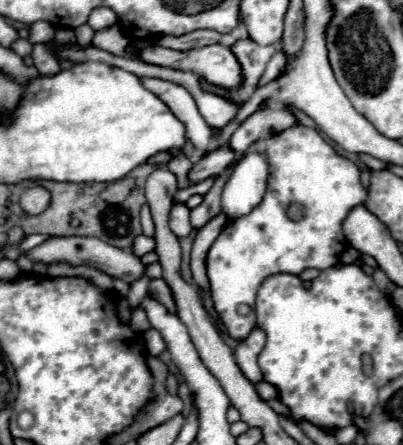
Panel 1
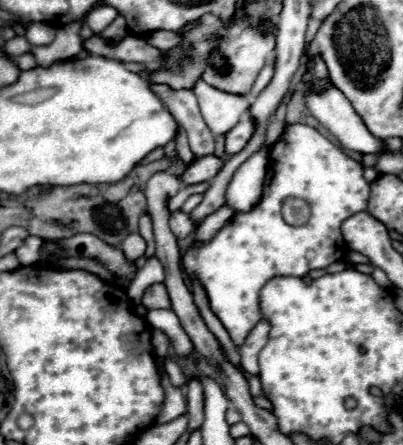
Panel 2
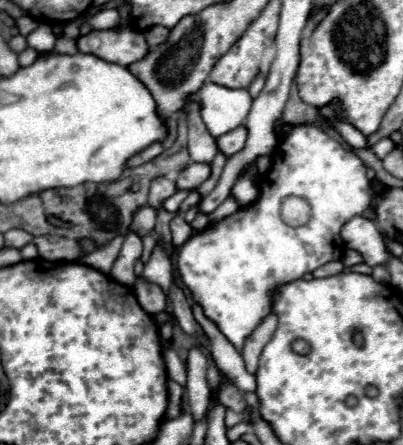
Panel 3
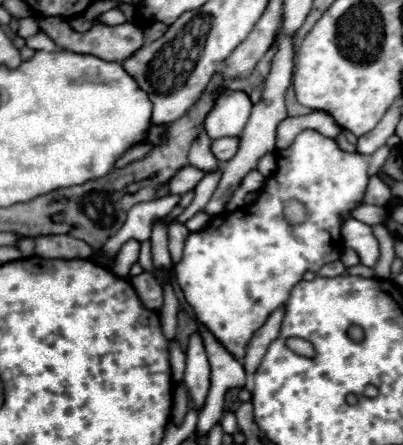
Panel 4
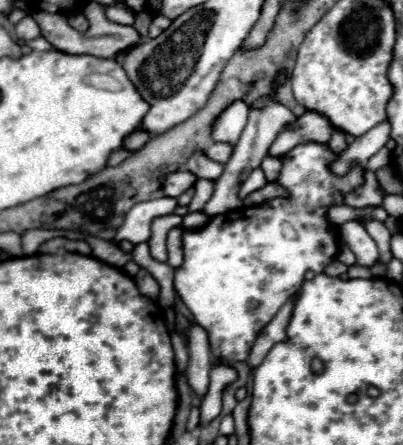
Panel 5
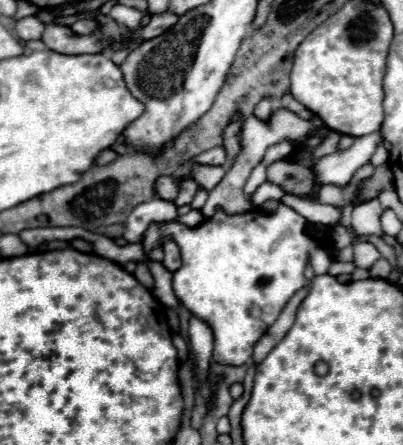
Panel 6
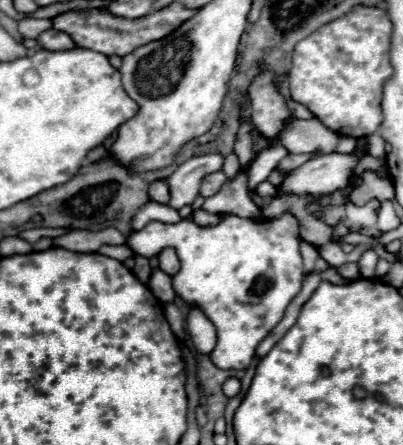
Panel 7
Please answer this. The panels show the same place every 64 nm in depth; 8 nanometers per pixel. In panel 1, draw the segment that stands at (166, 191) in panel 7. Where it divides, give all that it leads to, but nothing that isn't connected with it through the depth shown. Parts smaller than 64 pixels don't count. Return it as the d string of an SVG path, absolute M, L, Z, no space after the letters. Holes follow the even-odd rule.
M228 146L212 150L198 164L194 164L194 168L190 170L190 180L192 182L202 182L202 180L206 180L210 176L218 176L234 160L236 160L236 152L232 152L232 148L228 148Z

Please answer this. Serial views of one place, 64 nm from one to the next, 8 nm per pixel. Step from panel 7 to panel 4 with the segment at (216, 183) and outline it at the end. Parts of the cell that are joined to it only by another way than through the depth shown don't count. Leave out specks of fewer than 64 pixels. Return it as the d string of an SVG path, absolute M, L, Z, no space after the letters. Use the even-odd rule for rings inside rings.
M206 130L200 132L200 136L192 142L192 148L190 148L190 164L204 170L204 172L212 172L216 168L216 156L212 154L212 148L210 148L212 140L208 138Z

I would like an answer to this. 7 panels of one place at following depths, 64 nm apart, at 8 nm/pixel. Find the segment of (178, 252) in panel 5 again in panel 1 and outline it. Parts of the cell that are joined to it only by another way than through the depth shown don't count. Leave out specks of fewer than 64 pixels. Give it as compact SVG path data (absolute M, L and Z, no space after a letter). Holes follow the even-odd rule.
M174 202L172 212L170 212L170 230L180 238L188 236L192 232L190 224L190 208L184 202Z

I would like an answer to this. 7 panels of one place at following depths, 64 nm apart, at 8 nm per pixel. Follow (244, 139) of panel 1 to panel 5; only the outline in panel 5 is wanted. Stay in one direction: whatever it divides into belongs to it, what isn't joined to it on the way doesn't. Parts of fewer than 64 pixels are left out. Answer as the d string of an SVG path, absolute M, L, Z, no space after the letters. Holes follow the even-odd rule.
M214 142L214 144L206 150L206 154L208 154L212 160L216 160L216 162L224 164L224 162L228 162L228 160L230 160L232 150L234 150L234 146L232 146L232 144L228 144L228 142Z

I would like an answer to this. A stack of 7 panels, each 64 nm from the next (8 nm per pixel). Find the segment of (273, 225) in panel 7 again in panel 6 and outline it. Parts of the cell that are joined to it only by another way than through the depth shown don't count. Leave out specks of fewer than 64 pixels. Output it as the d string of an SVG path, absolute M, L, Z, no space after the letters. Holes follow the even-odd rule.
M280 204L274 212L264 210L250 210L244 214L226 214L216 212L212 218L204 220L196 228L188 228L180 222L166 222L166 224L152 224L142 240L144 250L150 252L156 244L162 244L166 240L174 240L180 246L182 254L182 266L174 272L174 292L178 300L200 320L204 320L212 334L214 334L214 354L212 360L220 364L234 364L240 366L248 362L252 356L254 344L260 340L260 336L274 324L286 302L306 286L304 268L308 260L315 252L315 275L327 273L331 264L331 257L326 249L328 242L318 240L312 236L312 224L300 216L296 210L288 208L286 204Z

